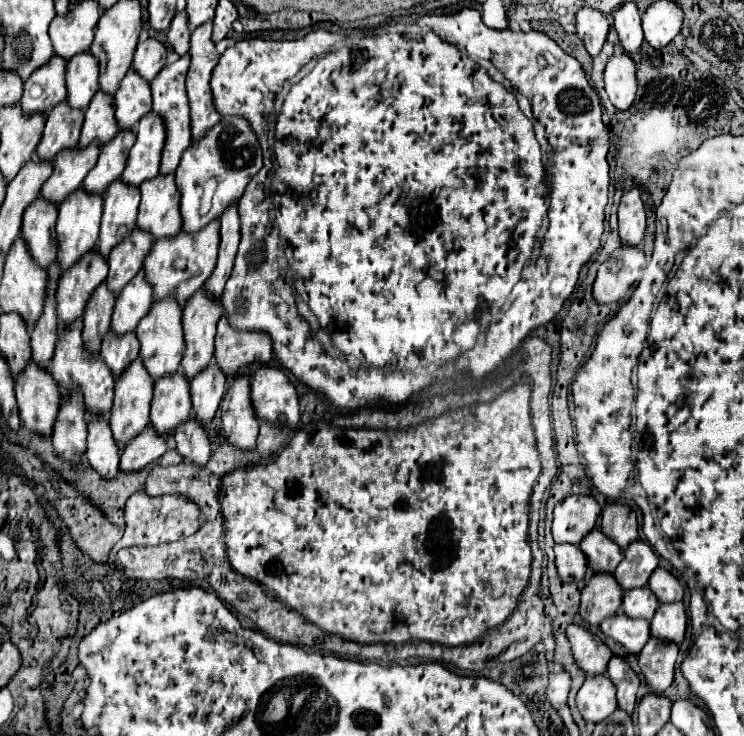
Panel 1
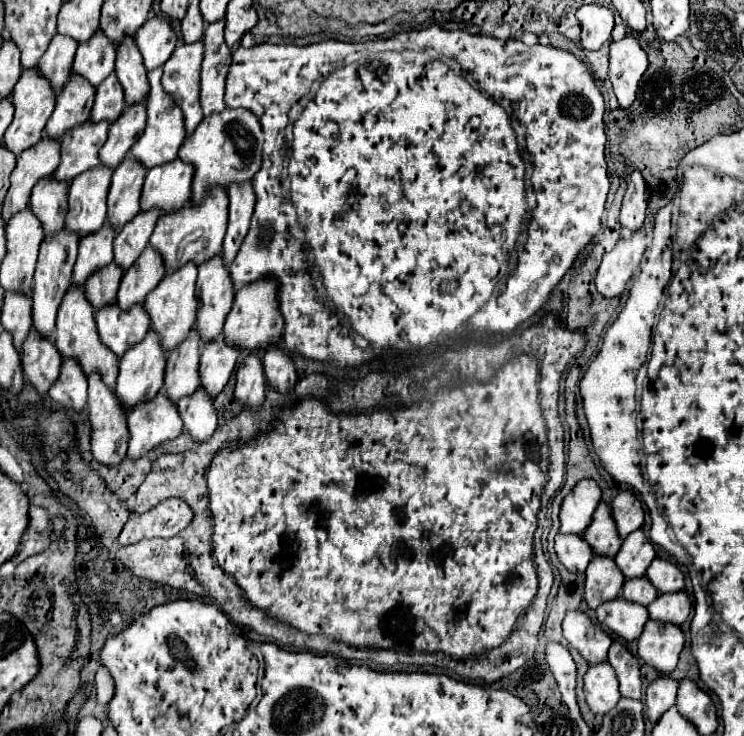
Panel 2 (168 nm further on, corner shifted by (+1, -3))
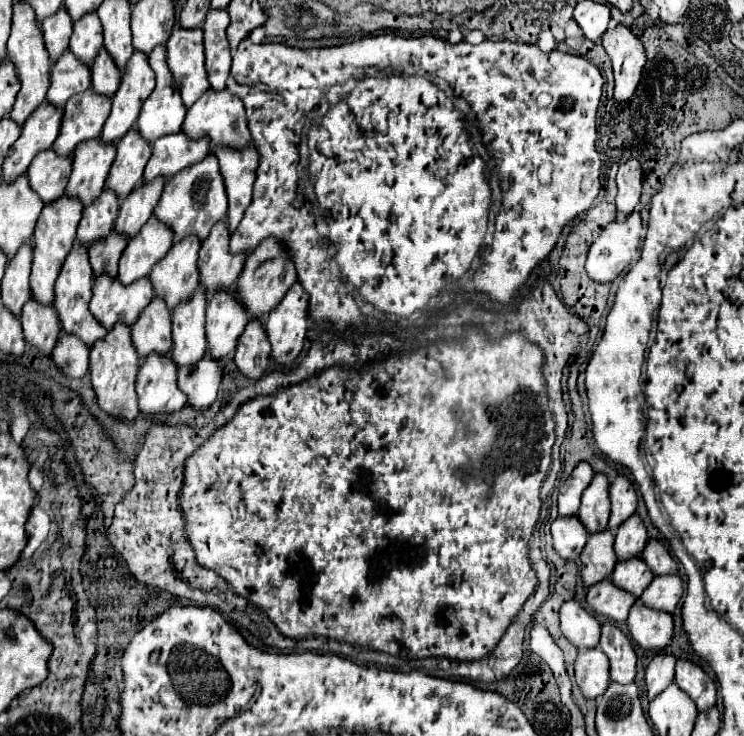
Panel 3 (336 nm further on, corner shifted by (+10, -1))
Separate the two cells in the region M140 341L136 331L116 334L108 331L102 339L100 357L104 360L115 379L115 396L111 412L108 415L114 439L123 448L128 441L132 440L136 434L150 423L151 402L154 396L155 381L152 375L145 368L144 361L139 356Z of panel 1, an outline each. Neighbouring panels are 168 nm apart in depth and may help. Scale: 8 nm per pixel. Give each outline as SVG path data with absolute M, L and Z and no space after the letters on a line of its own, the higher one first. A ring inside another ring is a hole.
M108 331L102 339L100 357L104 360L114 377L122 375L125 368L137 358L140 353L140 341L136 331L125 332L124 334L116 334Z
M138 356L128 368L124 369L122 375L115 379L115 396L111 412L108 415L114 439L123 448L128 441L150 423L151 402L154 396L155 381L145 368L144 361Z

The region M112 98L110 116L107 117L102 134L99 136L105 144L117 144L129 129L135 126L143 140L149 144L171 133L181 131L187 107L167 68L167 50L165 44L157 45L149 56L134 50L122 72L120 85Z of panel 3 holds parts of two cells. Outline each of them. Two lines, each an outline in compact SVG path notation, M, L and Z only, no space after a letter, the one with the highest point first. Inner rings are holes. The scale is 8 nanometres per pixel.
M165 44L157 45L157 48L154 48L153 52L147 56L147 60L149 60L150 68L154 70L155 88L152 94L144 101L144 104L142 104L142 110L140 110L135 128L137 132L141 133L143 140L153 144L160 137L181 131L187 107L182 102L182 96L179 94L179 89L174 82L173 76L171 76L170 68L167 68Z
M136 49L125 65L125 72L122 72L117 91L114 92L114 96L111 96L112 105L110 116L107 117L102 128L102 134L99 136L102 142L105 144L117 144L117 141L120 141L129 132L129 129L135 126L140 110L142 110L142 104L152 94L154 88L154 70L150 68L147 55L138 52L138 49Z

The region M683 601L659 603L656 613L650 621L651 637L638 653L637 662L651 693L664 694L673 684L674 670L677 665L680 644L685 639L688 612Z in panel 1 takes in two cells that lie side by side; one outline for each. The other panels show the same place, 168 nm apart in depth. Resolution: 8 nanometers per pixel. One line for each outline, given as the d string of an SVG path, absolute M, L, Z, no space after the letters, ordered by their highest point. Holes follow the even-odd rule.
M683 601L659 603L650 621L651 636L681 644L685 639L688 612Z
M651 636L638 653L637 662L651 693L664 694L673 684L680 646Z

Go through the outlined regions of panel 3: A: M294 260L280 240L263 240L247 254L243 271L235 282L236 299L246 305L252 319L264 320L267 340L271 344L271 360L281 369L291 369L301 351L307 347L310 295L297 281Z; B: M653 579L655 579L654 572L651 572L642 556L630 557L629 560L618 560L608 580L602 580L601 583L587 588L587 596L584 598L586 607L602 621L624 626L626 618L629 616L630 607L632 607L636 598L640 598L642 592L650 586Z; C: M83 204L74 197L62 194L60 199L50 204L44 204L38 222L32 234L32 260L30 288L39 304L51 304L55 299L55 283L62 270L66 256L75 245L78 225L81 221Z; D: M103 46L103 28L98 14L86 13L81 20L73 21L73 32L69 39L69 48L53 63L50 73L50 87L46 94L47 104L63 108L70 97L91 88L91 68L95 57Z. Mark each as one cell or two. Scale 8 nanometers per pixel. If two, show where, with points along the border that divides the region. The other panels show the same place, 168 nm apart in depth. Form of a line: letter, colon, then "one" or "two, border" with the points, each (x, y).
A: two, border (296, 279), (281, 299), (265, 319)
B: two, border (609, 578), (618, 587), (637, 597)
C: one
D: two, border (69, 47), (78, 58), (89, 67)

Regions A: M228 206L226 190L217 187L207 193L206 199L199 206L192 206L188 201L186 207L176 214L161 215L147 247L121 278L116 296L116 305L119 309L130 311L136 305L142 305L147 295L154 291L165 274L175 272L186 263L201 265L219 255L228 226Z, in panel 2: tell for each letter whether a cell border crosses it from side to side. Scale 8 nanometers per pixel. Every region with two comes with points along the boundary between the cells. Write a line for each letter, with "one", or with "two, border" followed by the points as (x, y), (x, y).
A: two, border (147, 244), (162, 258), (164, 269), (167, 272)

